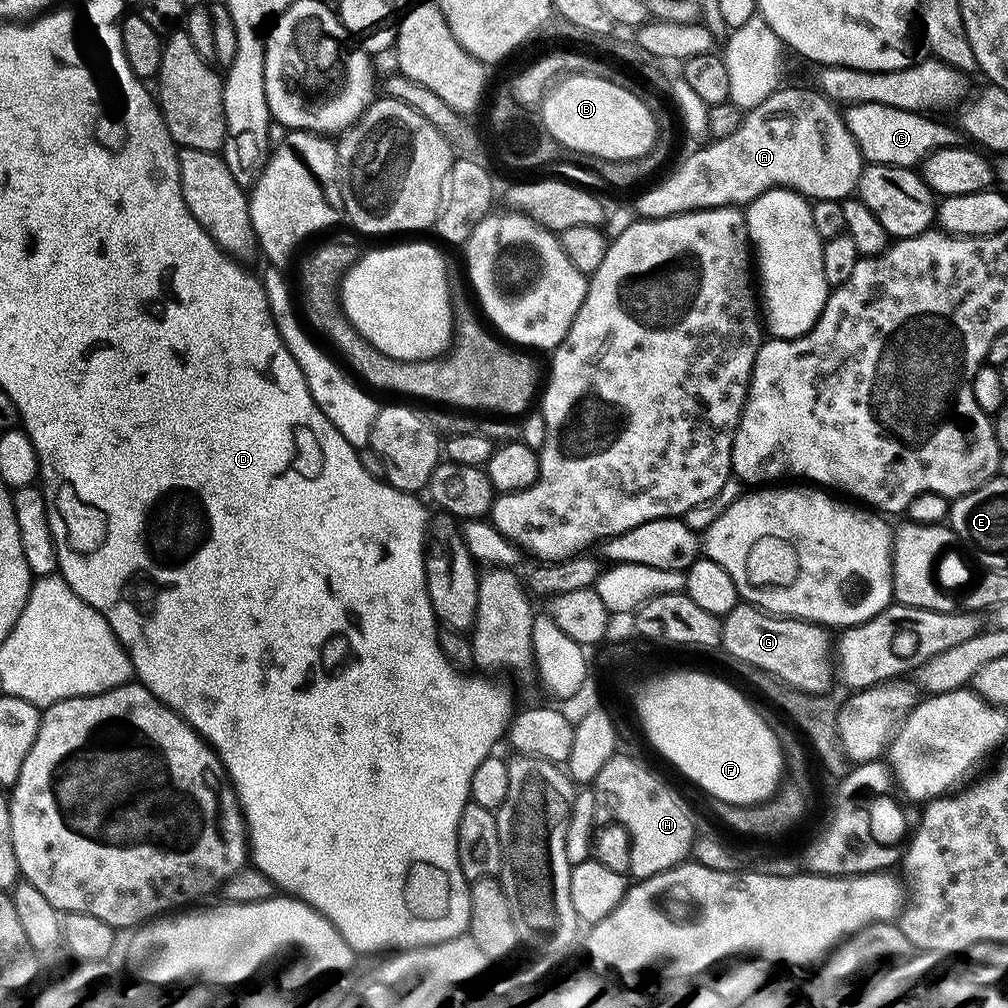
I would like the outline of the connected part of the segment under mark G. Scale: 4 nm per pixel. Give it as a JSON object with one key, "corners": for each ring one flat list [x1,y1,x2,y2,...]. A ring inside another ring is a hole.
{"corners":[[737,602,734,610,730,610,722,618,722,638,720,643,723,651,728,651,736,660,749,664,749,669,766,672,776,677,783,684,797,688,803,692,824,694,834,682,834,640,830,638,829,629,822,624,809,620,796,620,793,616,773,616,770,612,756,607,755,604]]}

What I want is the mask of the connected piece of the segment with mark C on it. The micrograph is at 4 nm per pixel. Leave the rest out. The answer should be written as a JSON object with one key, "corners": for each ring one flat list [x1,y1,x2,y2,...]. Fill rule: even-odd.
{"corners":[[850,104,843,113,844,124,855,138,863,159,869,164,893,164,899,168,915,169,929,152,954,144,958,140,955,127,947,128,936,120,927,120,919,112,899,112,881,104]]}

